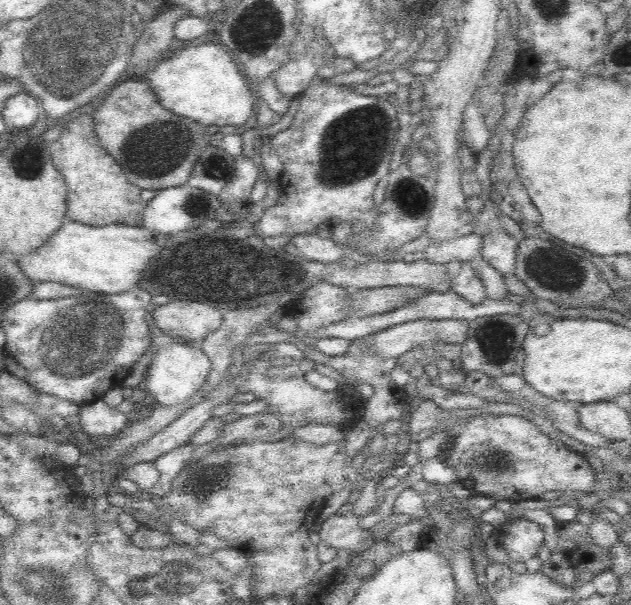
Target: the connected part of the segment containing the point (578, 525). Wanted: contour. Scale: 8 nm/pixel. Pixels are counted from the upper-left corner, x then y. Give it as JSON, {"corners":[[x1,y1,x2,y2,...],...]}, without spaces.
{"corners":[[578,519,570,522,558,523,557,547,549,558,543,561,541,571,552,579,552,582,568,589,578,589,592,580,596,574,612,569,610,551,606,547,596,544,590,537,589,526,582,524]]}

